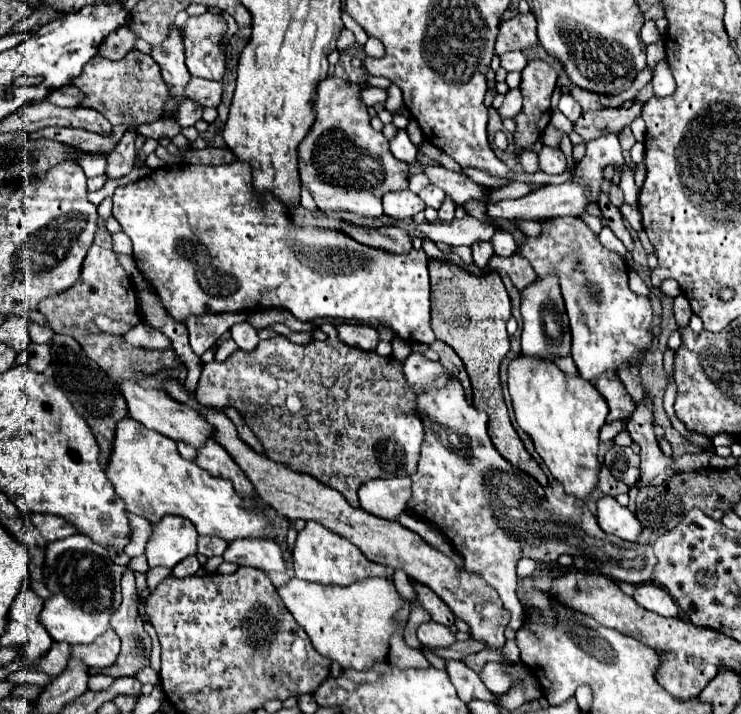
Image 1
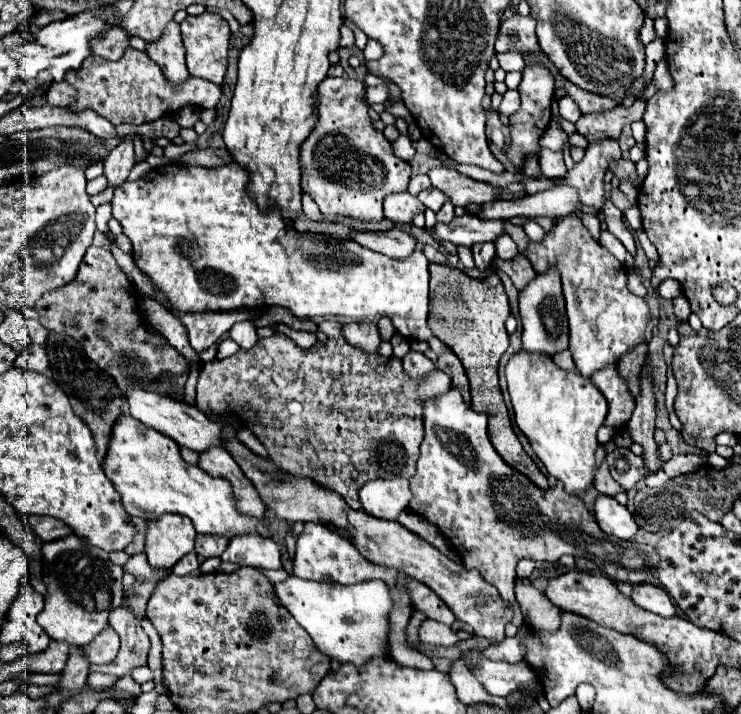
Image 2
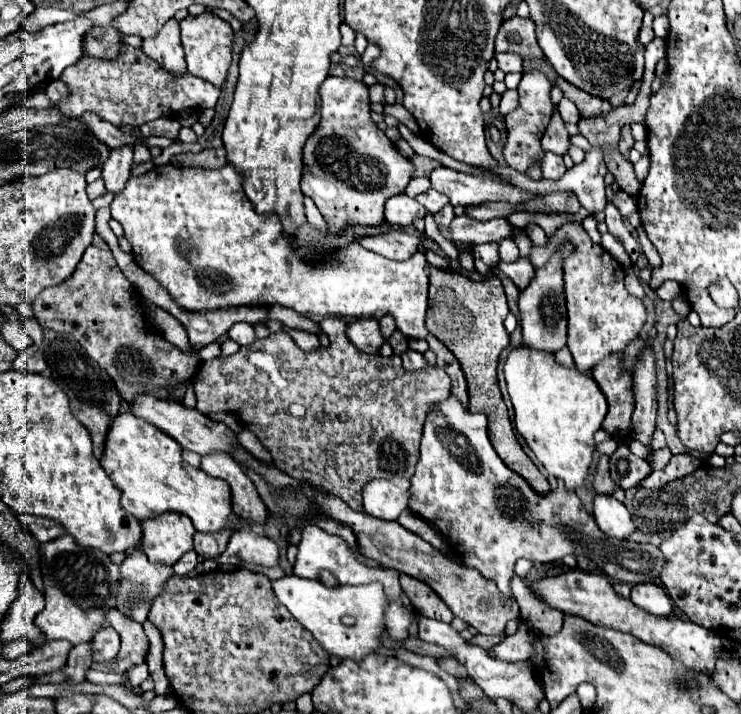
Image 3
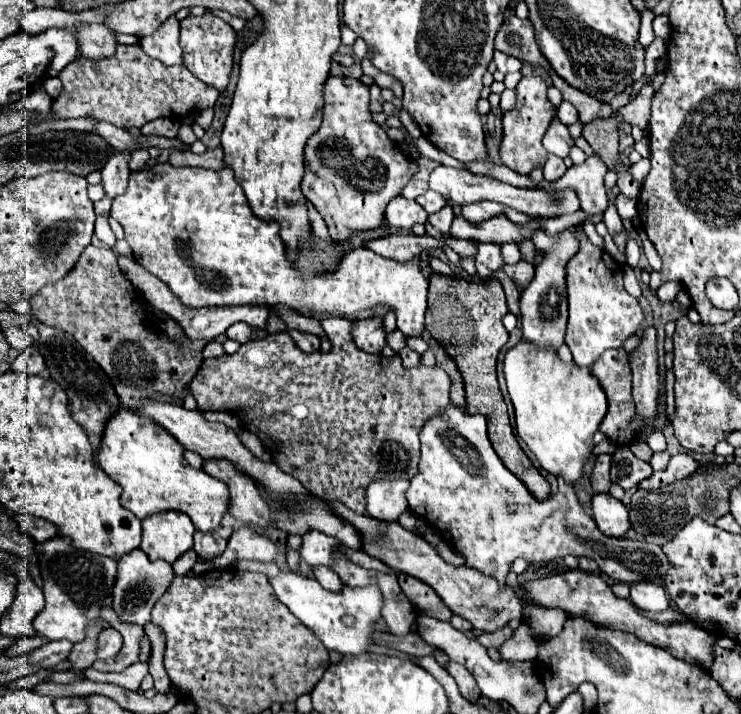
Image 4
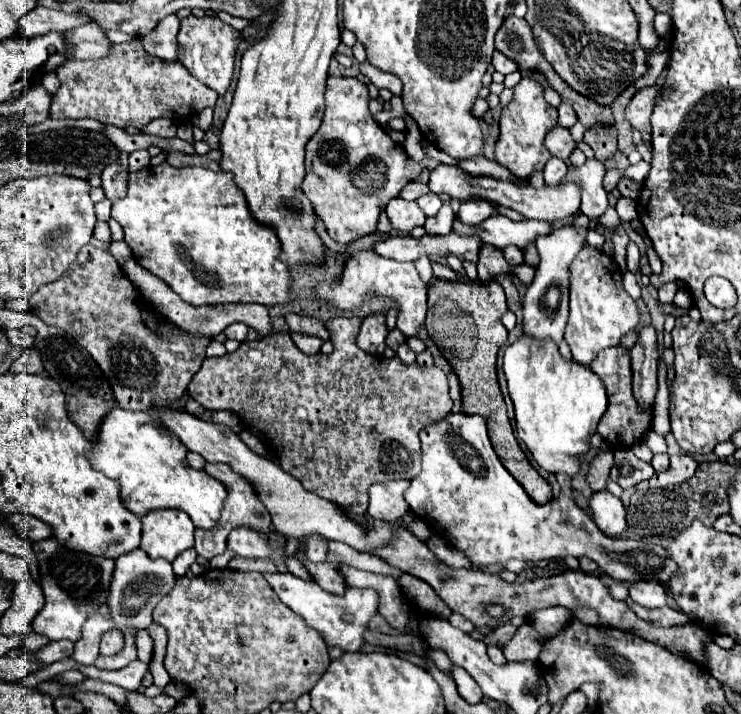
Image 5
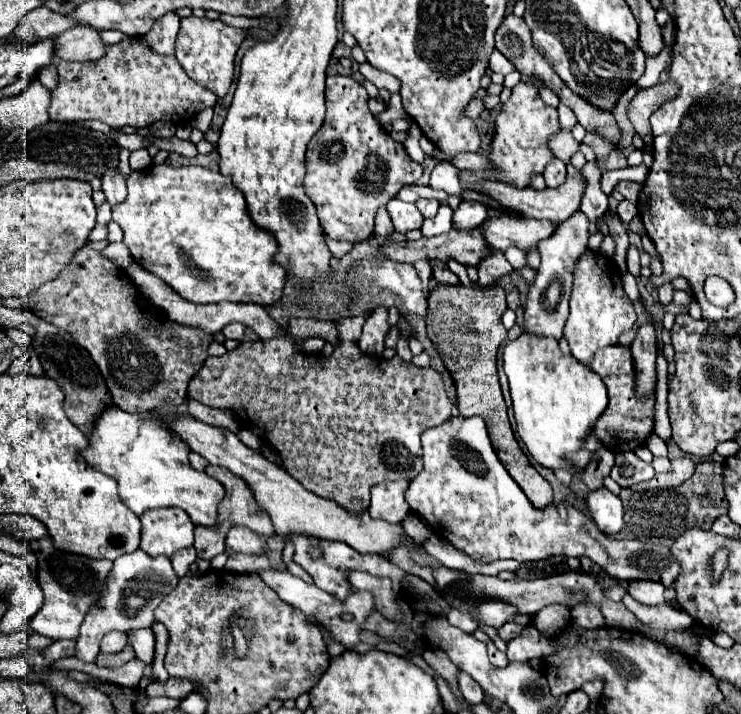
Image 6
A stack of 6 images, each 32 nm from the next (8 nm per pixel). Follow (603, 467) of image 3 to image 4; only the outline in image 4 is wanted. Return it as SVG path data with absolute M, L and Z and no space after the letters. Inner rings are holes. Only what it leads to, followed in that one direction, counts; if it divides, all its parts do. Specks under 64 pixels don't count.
M610 454L596 456L590 484L594 492L608 492L610 490Z

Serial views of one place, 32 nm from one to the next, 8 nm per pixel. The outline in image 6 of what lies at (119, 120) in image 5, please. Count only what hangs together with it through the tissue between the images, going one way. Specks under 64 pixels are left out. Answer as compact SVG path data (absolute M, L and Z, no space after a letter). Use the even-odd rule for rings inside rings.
M142 36L124 38L118 44L106 46L104 56L96 62L62 62L60 60L58 76L60 80L58 80L58 86L50 92L52 102L48 108L50 118L58 122L100 120L112 128L122 128L122 126L144 128L144 126L152 126L156 120L180 122L182 118L190 118L202 112L204 108L214 106L218 100L214 92L204 90L198 82L190 80L174 56L156 56L154 52L148 52L148 44L144 44Z

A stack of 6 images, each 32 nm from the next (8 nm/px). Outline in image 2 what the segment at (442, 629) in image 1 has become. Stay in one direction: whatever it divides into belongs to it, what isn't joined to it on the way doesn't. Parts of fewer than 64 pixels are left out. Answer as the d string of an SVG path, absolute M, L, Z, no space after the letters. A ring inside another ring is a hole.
M422 622L420 640L426 644L436 644L436 646L456 646L460 642L456 632L442 622Z

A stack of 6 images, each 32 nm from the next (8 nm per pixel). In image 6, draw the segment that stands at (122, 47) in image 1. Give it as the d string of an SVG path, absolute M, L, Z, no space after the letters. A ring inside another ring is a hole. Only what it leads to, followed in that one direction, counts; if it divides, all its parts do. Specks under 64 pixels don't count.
M74 26L66 32L60 32L52 36L56 40L56 56L60 60L70 60L70 62L92 62L104 56L104 42L100 40L98 30L88 28L88 26Z

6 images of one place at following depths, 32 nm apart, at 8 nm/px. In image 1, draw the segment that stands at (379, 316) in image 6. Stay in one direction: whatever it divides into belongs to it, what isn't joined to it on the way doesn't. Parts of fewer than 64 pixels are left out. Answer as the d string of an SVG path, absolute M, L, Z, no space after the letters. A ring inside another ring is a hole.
M336 324L342 342L366 352L374 352L378 346L378 330L368 324Z

